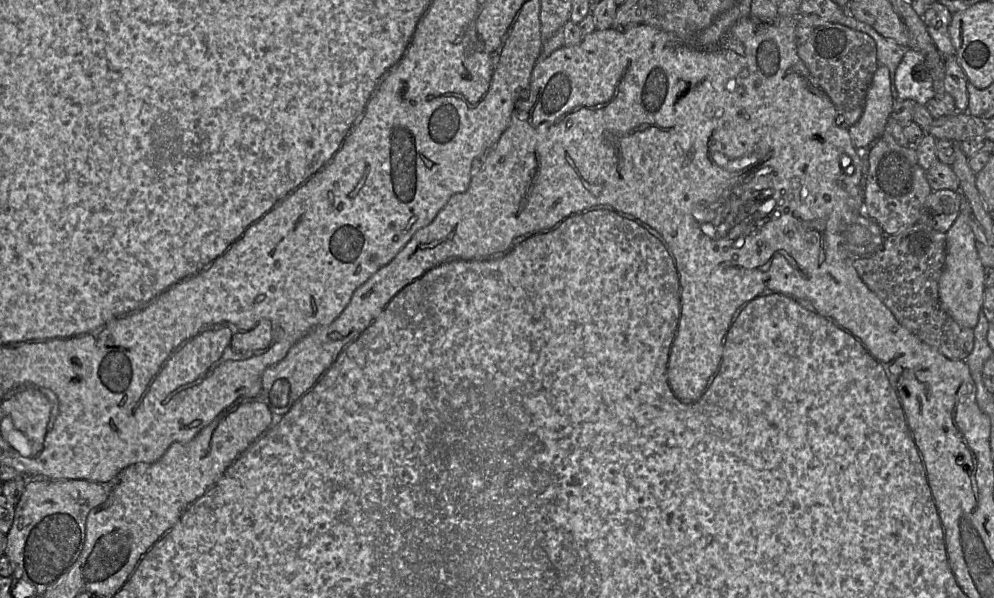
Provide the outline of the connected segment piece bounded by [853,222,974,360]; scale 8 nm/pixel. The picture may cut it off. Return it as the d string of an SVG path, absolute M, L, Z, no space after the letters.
M918 222L886 236L882 248L868 257L854 258L858 276L892 312L896 320L921 341L950 360L964 360L971 353L974 330L958 324L941 307L938 283L946 257L946 233Z

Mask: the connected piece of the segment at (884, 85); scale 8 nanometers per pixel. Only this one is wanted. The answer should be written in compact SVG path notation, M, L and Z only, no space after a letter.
M878 66L867 91L866 102L860 119L849 127L853 146L865 151L884 133L893 108L889 70Z

